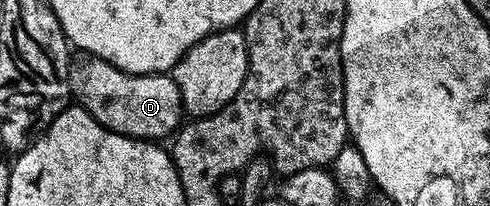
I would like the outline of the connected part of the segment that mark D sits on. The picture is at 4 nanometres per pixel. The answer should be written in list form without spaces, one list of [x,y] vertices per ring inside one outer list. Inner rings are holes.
[[[74,50],[68,58],[67,80],[72,98],[103,127],[144,141],[168,137],[180,126],[180,89],[168,74],[131,75],[88,51]]]

